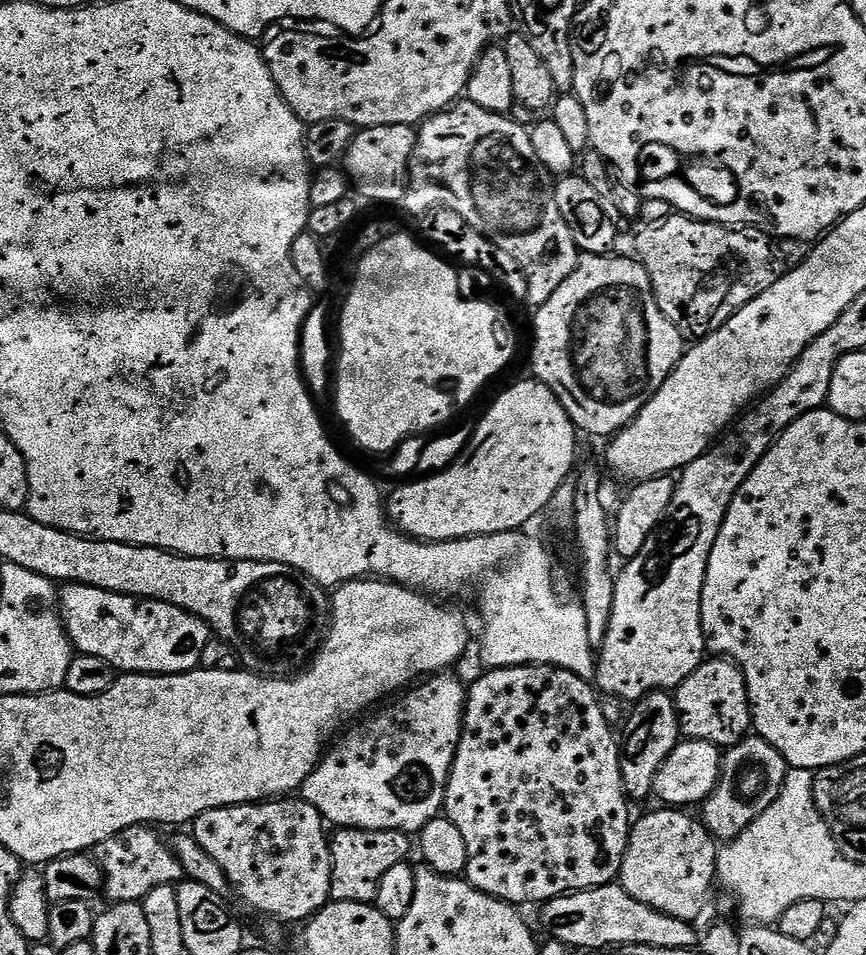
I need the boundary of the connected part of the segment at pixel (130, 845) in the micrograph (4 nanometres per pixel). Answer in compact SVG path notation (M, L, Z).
M137 826L127 828L110 838L106 838L94 849L94 859L100 866L102 873L102 892L109 896L112 904L123 904L125 902L140 902L146 893L154 890L154 886L163 884L176 884L184 876L182 866L178 858L174 855L171 847L159 836L159 831L153 830L148 826Z

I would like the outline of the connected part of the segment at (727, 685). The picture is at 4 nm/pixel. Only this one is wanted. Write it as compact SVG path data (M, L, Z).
M708 658L675 689L680 731L689 740L710 742L727 750L742 742L752 728L752 707L740 667L727 658Z

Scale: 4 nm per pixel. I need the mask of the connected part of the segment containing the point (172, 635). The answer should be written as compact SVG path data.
M66 584L59 589L58 615L64 623L64 633L79 655L102 658L124 674L191 672L200 667L202 649L210 639L208 625L178 606L157 600L140 600L137 596L114 594L85 584Z

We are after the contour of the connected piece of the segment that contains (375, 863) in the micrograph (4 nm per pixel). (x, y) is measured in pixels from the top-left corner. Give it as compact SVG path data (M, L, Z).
M341 828L330 840L332 849L332 900L372 904L378 894L378 882L390 866L398 866L409 859L408 851L414 844L409 833L394 830L366 830Z

